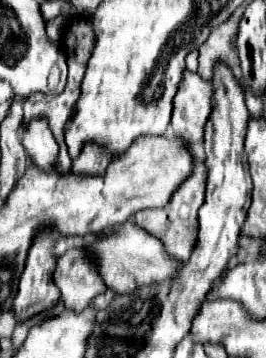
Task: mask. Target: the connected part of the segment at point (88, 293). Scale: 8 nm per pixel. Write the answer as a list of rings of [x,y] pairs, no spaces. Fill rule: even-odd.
[[[70,249],[58,259],[54,283],[62,293],[64,307],[74,313],[84,311],[94,297],[106,291],[106,285],[84,249]]]

